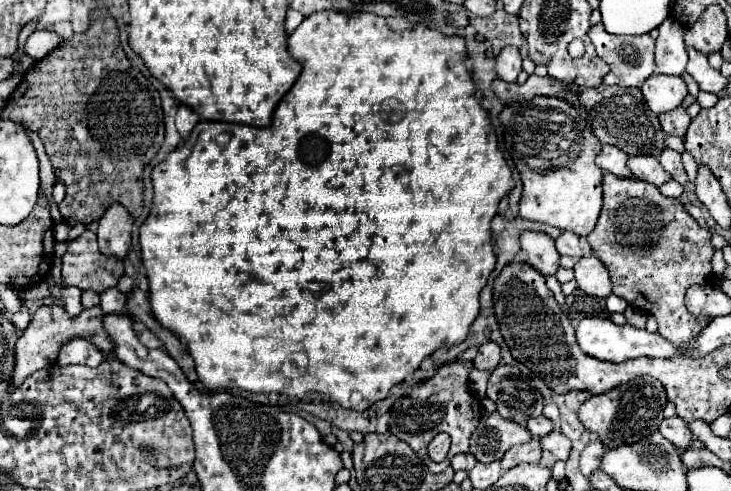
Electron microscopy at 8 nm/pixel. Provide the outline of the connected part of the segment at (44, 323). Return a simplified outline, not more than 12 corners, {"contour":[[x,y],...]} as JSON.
{"contour":[[99,305],[77,317],[39,307],[15,345],[13,385],[53,365],[71,339],[103,353],[113,343]]}

